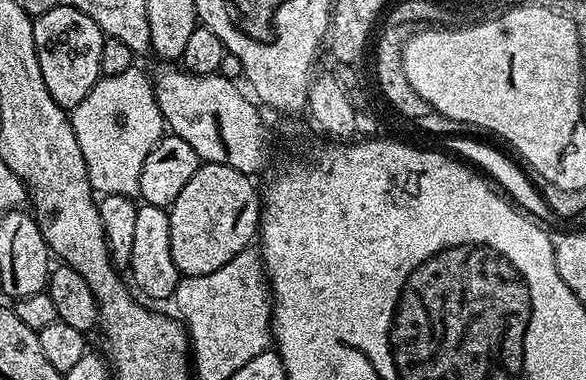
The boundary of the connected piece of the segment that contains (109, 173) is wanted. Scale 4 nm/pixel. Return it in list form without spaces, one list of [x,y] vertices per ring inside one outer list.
[[[133,66],[122,73],[114,74],[113,76],[101,75],[100,81],[92,87],[90,94],[86,94],[86,98],[82,98],[82,102],[77,108],[71,109],[70,119],[72,121],[72,129],[78,138],[78,146],[82,150],[82,158],[86,158],[86,174],[88,181],[92,187],[93,193],[100,196],[109,196],[110,194],[122,194],[123,196],[135,197],[140,190],[140,179],[142,178],[142,162],[146,162],[146,154],[150,154],[150,150],[154,150],[154,146],[159,142],[161,136],[165,135],[166,125],[164,123],[164,116],[160,112],[160,107],[156,101],[156,93],[154,91],[153,81],[150,76],[144,72],[139,72],[139,67]]]

